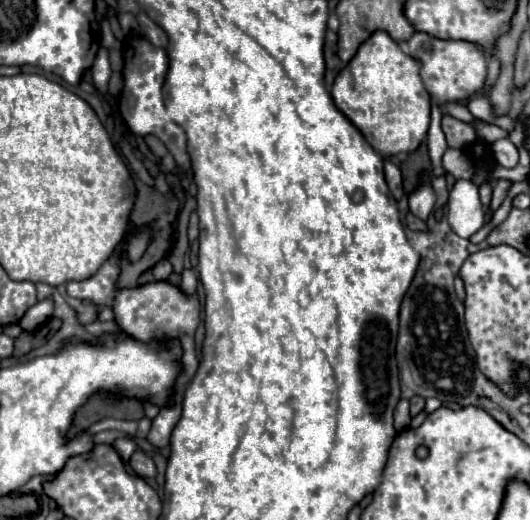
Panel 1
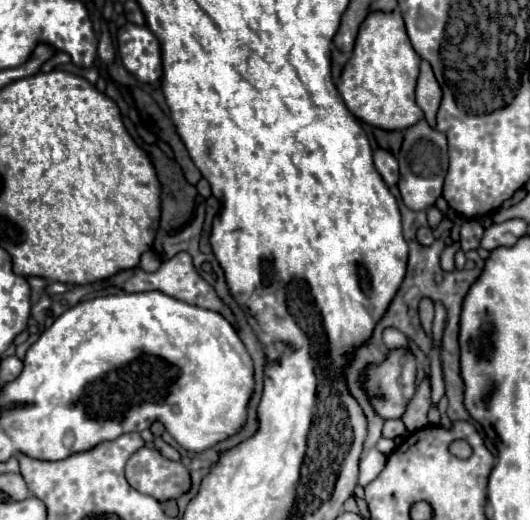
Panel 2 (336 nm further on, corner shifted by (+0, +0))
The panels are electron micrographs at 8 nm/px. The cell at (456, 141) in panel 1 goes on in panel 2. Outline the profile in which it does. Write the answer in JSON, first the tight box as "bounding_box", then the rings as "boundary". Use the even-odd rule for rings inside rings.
{"bounding_box":[416,61,442,127],"boundary":[[[422,61],[422,65],[420,65],[420,77],[418,77],[418,85],[416,85],[416,103],[424,111],[424,119],[428,123],[432,123],[432,127],[434,127],[436,113],[442,103],[442,91],[440,91],[440,85],[438,85],[428,61]]]}

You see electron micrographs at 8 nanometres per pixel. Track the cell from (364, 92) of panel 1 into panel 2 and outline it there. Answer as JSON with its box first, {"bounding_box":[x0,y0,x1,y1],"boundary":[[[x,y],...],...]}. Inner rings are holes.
{"bounding_box":[336,11,424,131],"boundary":[[[376,11],[364,19],[356,39],[354,53],[344,65],[336,87],[346,107],[360,121],[384,131],[408,129],[424,117],[424,113],[414,101],[418,67],[420,57],[406,35],[402,15],[398,11],[392,13]]]}

